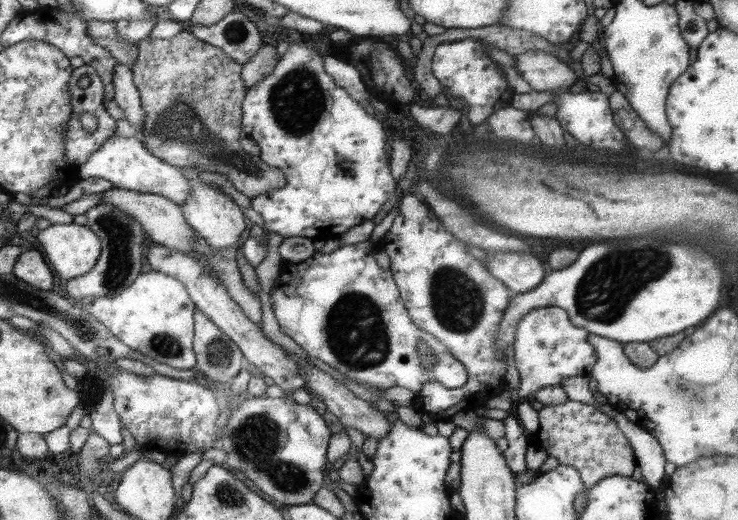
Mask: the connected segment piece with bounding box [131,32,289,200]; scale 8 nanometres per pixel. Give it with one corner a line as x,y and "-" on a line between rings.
181,32
171,40
149,36
137,44
137,62
131,68
143,108
149,114
145,130
139,136
153,156
179,170
195,168
199,172
225,174
235,182
239,192
253,200
287,186
289,178
279,168
253,158
241,146
247,84
239,60
195,38
193,32

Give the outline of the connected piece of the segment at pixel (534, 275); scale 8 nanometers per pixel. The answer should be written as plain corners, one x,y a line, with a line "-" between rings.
489,254
487,264
483,264
495,278
507,284
517,296
533,292
549,274
531,254

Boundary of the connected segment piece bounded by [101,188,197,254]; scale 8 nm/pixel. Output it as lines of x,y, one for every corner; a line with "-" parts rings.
111,188
107,192
107,198
101,202
113,202
117,208
121,208
123,212
135,216
147,230
147,236
151,236
153,244
157,246
169,246
169,248
177,248
177,250
191,250
191,242
197,240
195,230
191,228
191,224
187,222
187,218
183,216
183,206
179,206
177,202
173,202
167,196
159,196
159,194
141,194
141,192
133,192
133,190
117,190

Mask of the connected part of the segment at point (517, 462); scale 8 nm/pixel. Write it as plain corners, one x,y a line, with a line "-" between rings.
513,416
501,420
503,428
505,428
505,440
507,440
507,450
503,452
503,458
507,462
507,466
511,468
511,472
519,474
523,470
527,470
527,448
529,448
529,438
521,426
519,420
515,420

